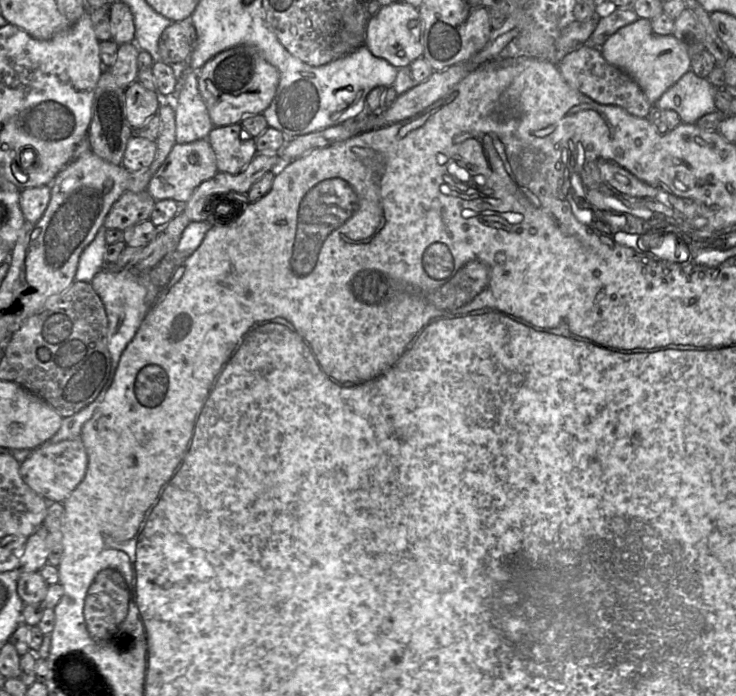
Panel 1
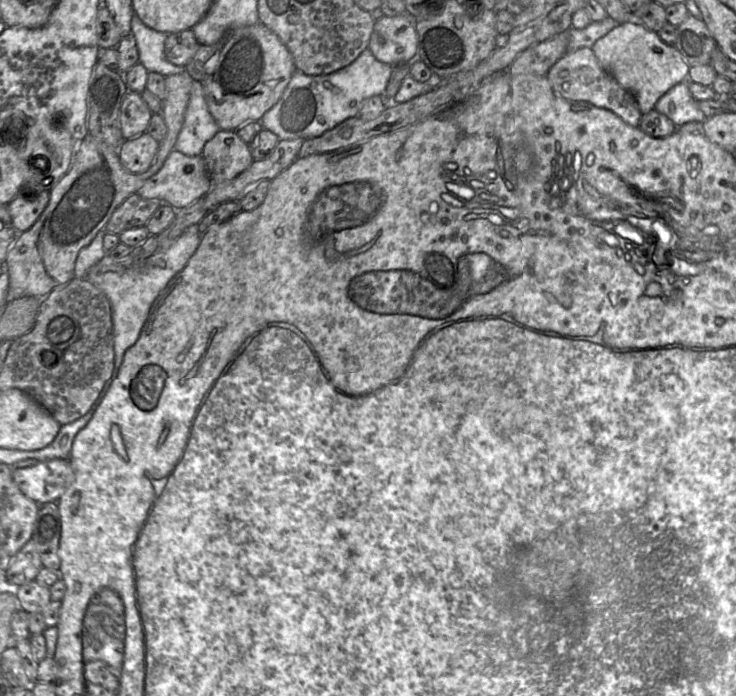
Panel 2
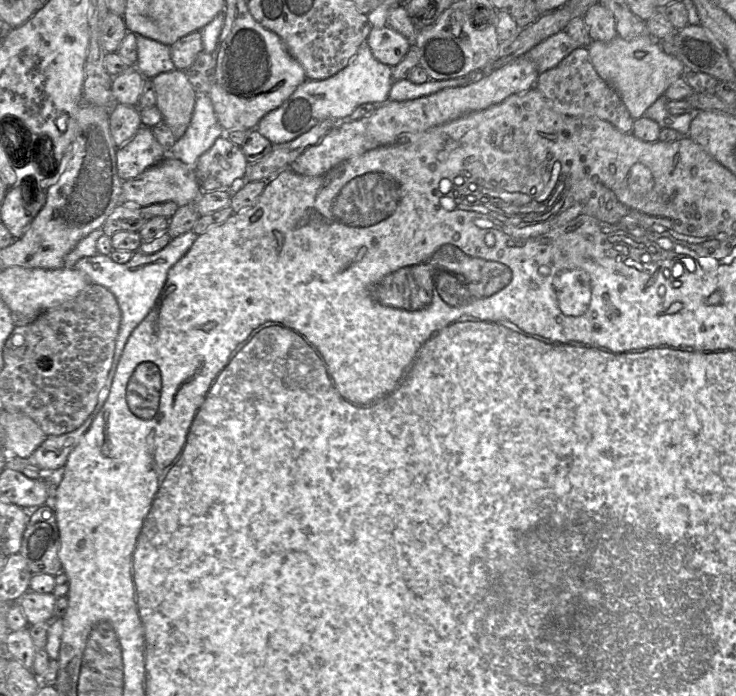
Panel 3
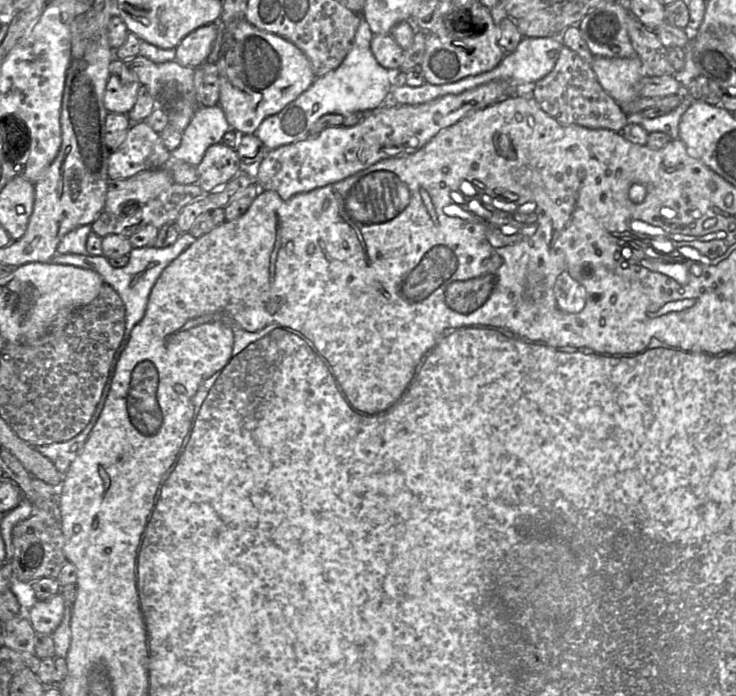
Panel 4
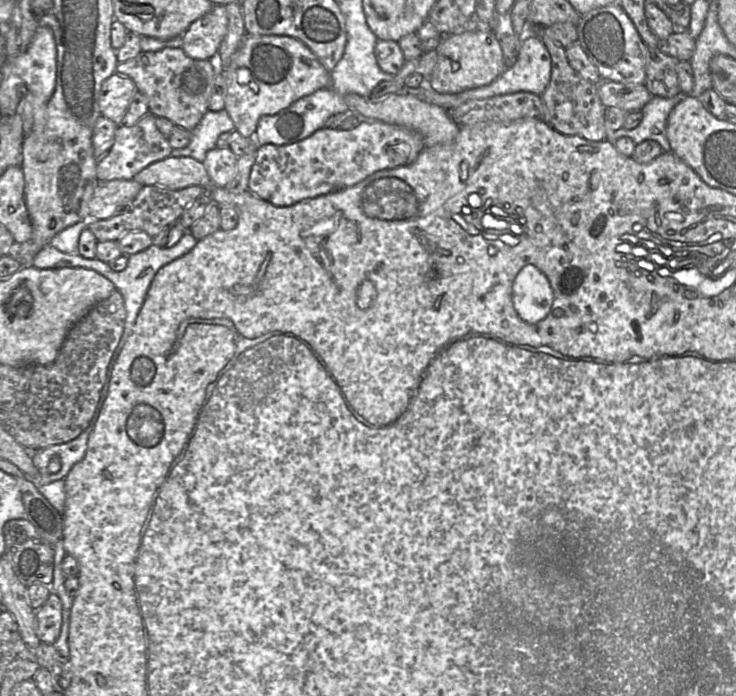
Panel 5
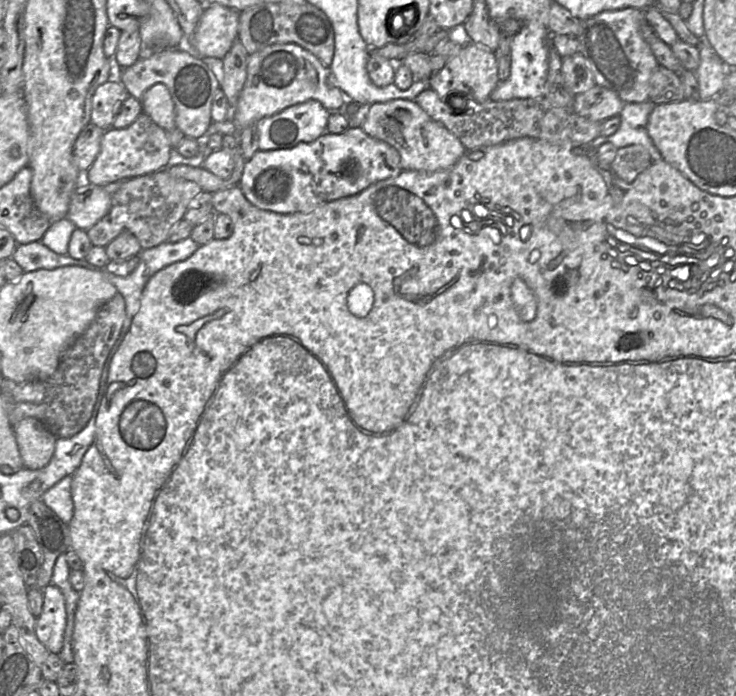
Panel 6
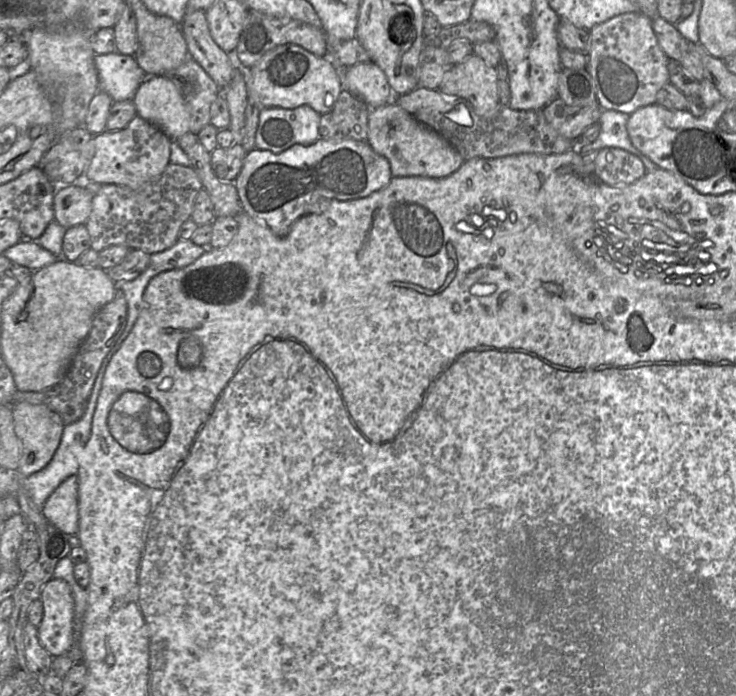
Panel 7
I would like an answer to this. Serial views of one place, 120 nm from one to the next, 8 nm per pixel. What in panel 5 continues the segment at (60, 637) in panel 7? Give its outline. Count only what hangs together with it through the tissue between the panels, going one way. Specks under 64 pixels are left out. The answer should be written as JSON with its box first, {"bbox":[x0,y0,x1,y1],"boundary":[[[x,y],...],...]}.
{"bbox":[36,591,62,644],"boundary":[[[51,591],[44,605],[36,611],[37,636],[41,643],[54,644],[62,627],[62,601]]]}

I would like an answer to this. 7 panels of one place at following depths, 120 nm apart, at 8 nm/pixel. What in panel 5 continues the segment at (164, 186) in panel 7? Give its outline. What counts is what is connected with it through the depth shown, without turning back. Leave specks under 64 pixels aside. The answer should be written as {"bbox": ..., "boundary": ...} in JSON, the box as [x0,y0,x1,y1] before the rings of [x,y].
{"bbox":[87,185,209,242],"boundary":[[[144,185],[123,211],[106,220],[89,220],[87,227],[99,242],[118,241],[123,235],[132,231],[144,231],[154,238],[172,222],[180,221],[187,207],[208,191],[209,188],[197,185],[180,190],[172,190],[159,185]]]}

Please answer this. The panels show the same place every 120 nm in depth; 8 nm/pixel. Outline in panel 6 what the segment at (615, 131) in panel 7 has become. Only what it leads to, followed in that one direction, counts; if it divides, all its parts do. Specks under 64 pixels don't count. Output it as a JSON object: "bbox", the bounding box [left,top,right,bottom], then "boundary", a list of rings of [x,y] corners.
{"bbox":[591,100,662,162],"boundary":[[[651,100],[640,103],[626,103],[619,114],[621,119],[619,129],[612,135],[599,136],[591,142],[593,148],[609,142],[616,148],[630,145],[641,145],[650,154],[652,162],[662,160],[662,155],[654,146],[648,131],[648,118],[656,104]]]}

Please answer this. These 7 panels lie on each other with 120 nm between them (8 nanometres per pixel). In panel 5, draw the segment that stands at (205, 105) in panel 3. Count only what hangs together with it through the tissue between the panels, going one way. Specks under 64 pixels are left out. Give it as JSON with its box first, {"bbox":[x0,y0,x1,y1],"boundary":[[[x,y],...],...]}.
{"bbox":[173,109,235,162],"boundary":[[[223,109],[205,113],[199,124],[191,131],[191,141],[185,148],[173,149],[174,157],[192,157],[203,162],[208,151],[214,149],[219,136],[235,130],[228,112]]]}

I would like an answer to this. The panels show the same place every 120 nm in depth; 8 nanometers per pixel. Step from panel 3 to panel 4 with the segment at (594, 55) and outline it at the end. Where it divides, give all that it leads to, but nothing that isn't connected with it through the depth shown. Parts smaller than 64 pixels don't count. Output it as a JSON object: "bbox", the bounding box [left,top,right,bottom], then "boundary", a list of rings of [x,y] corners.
{"bbox":[591,56,645,104],"boundary":[[[593,56],[591,68],[602,88],[619,104],[637,99],[636,85],[645,77],[640,58]]]}

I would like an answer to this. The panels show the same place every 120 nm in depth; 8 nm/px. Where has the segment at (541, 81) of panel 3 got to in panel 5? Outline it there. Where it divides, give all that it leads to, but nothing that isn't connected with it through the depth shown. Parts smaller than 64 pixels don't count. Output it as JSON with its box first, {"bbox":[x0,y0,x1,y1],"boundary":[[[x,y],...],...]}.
{"bbox":[526,24,607,141],"boundary":[[[528,24],[526,34],[537,35],[551,56],[551,77],[540,95],[544,104],[544,116],[555,130],[565,135],[579,135],[587,140],[601,141],[607,136],[605,110],[598,93],[598,84],[583,79],[569,64],[566,48],[555,43],[543,32],[543,27]]]}

